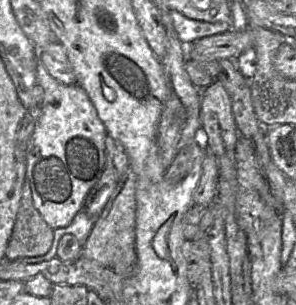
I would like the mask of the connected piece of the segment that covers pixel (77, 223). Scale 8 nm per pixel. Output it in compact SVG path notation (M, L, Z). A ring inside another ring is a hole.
M84 209L80 210L75 217L73 218L72 222L63 228L56 228L53 229L54 232L54 239L50 250L43 256L37 257L26 257L26 258L19 258L16 260L20 260L24 263L28 264L36 264L44 261L48 261L54 257L57 257L57 248L61 237L65 234L72 234L74 235L81 246L83 247L96 219L90 217Z

